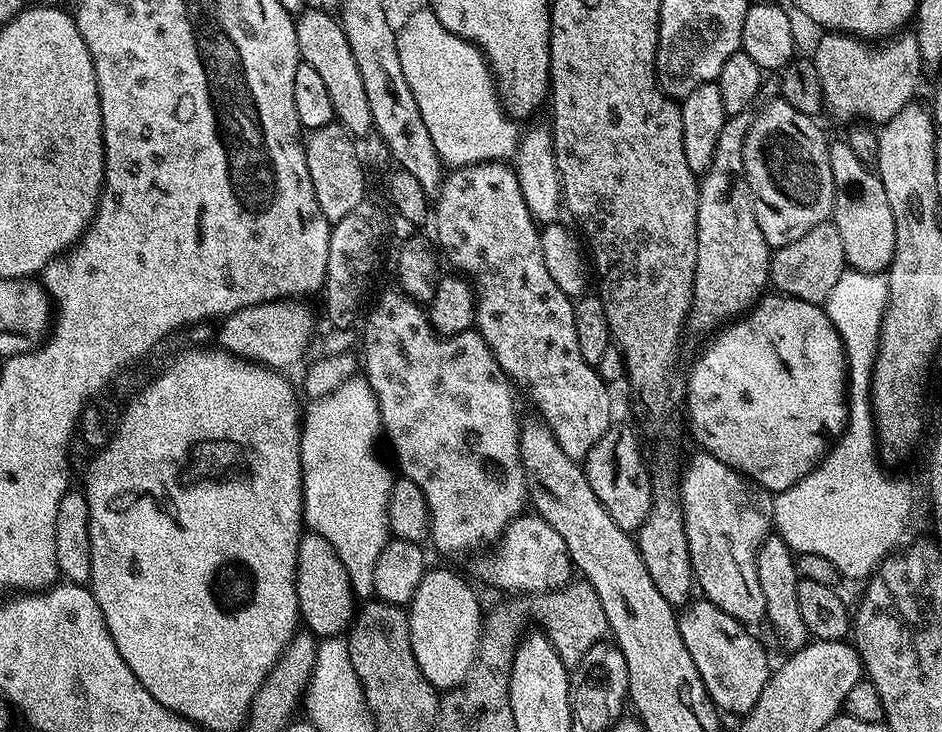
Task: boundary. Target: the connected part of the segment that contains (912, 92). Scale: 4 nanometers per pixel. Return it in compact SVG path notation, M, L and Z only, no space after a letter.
M901 30L883 42L876 43L859 36L849 36L847 32L825 31L823 35L817 42L816 49L810 53L810 59L814 70L818 70L818 82L822 82L822 98L827 115L832 115L836 120L869 120L876 124L872 126L882 126L917 99L922 61L915 31Z

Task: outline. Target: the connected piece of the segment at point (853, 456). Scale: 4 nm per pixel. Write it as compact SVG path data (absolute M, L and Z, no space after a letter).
M845 270L842 278L838 278L838 282L834 282L834 290L830 290L828 299L824 301L822 307L827 312L830 322L834 322L834 330L838 330L838 334L842 338L842 346L844 347L844 361L848 364L848 379L846 381L846 399L848 401L848 421L844 424L844 433L840 435L840 439L828 449L823 460L816 465L816 469L810 474L806 474L794 486L790 486L786 490L775 493L772 501L772 523L774 525L775 535L781 536L784 541L792 547L793 553L818 554L826 558L831 565L836 566L840 571L841 577L861 576L867 578L880 567L880 563L887 560L893 552L901 547L900 539L904 536L904 519L908 516L908 508L904 505L904 491L907 490L908 484L904 480L895 480L892 476L887 476L880 467L882 461L878 455L878 443L876 423L873 420L872 413L872 371L875 366L877 356L877 345L880 342L880 331L882 330L884 311L888 305L888 281L883 275L874 272L857 272L855 270Z

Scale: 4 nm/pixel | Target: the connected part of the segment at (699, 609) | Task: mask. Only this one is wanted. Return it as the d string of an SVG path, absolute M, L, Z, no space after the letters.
M706 599L697 600L697 604L689 603L679 617L682 642L717 709L720 712L746 713L754 702L758 702L758 694L762 694L762 686L766 686L768 681L768 656L739 620L718 610L718 606Z

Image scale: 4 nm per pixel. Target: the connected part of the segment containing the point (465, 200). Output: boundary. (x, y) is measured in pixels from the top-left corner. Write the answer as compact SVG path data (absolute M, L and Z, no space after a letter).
M491 160L485 164L471 164L465 168L452 168L445 175L444 183L440 186L440 191L434 196L434 218L436 214L436 238L435 243L439 251L448 255L448 260L453 264L457 273L463 274L474 285L476 294L476 316L474 319L475 331L480 333L480 337L488 343L488 349L494 354L498 366L503 370L504 375L517 389L524 388L526 395L532 399L532 404L537 408L539 419L543 420L554 434L558 446L570 459L582 462L590 454L590 450L595 446L602 434L612 427L614 417L612 417L612 396L609 385L605 384L600 377L599 371L593 365L582 358L582 350L578 350L578 333L574 330L574 310L572 305L574 300L564 294L550 278L550 273L546 270L546 263L543 261L542 246L540 245L541 229L538 227L536 219L530 214L526 206L526 198L522 198L522 186L518 184L515 167L499 160Z

